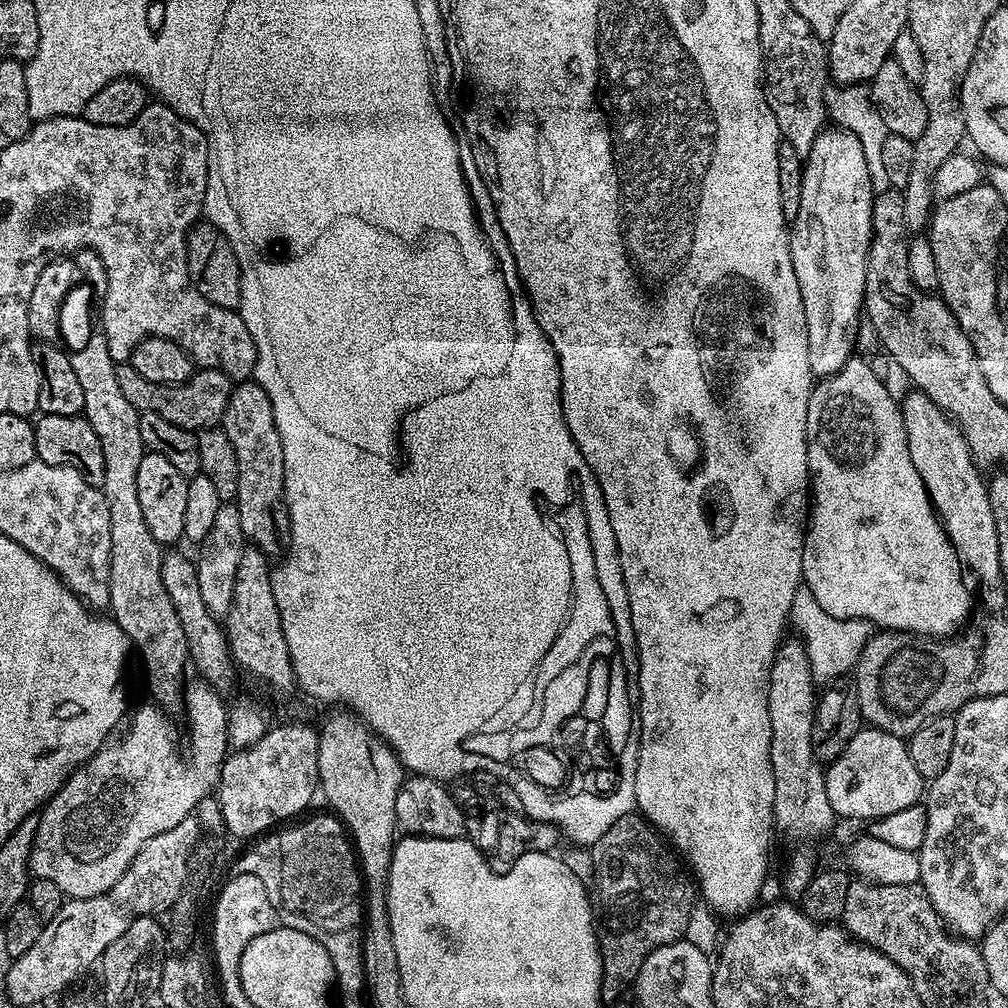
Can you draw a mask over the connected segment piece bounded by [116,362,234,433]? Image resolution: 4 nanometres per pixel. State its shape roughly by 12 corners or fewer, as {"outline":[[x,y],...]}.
{"outline":[[128,362],[116,373],[137,412],[195,433],[223,421],[234,387],[219,368],[185,384],[150,382]]}

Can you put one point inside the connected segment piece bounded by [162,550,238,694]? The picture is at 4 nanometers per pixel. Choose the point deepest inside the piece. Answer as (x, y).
(207, 638)

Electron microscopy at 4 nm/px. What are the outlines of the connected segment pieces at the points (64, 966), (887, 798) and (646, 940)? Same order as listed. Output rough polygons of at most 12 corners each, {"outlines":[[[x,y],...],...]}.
{"outlines":[[[111,895],[65,899],[8,965],[13,1005],[51,1001],[126,930]],[[871,726],[827,765],[837,817],[921,803],[907,743]],[[635,811],[591,845],[600,999],[684,939],[698,892]]]}

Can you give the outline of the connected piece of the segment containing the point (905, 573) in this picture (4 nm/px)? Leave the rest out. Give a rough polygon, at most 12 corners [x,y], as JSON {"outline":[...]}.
{"outline":[[867,359],[813,387],[802,584],[947,638],[973,611]]}

